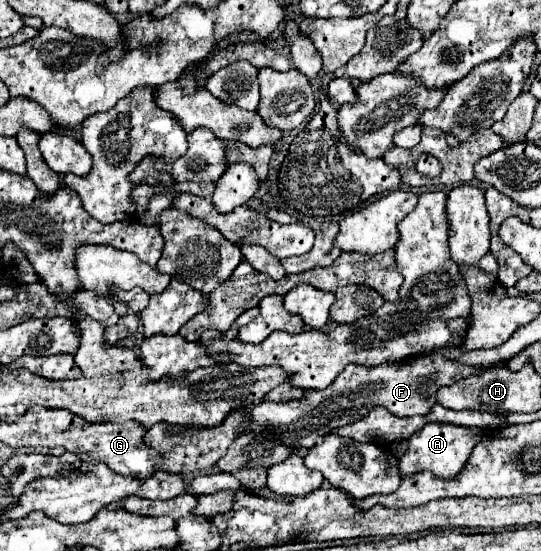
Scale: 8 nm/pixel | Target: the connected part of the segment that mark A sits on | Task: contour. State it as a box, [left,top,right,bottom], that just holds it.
[400,422,480,478]

